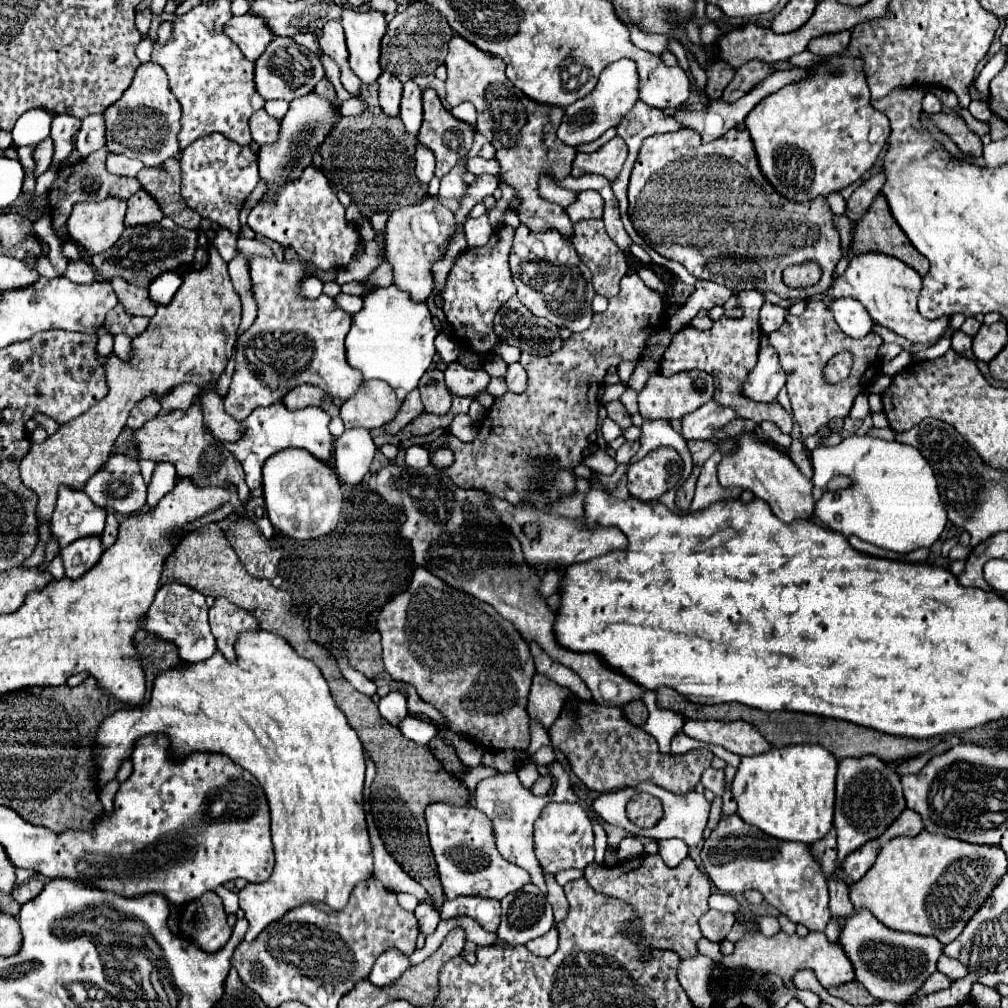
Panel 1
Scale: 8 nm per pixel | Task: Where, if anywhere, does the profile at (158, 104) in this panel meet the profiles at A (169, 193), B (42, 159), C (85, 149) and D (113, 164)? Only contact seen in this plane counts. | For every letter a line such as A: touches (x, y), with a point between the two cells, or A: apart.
A: touches (162, 163)
B: apart
C: touches (104, 130)
D: touches (128, 156)

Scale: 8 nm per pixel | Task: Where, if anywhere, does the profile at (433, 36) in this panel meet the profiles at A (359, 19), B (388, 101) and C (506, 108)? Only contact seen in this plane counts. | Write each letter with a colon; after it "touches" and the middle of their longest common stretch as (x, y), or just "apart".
A: touches (379, 62)
B: touches (393, 75)
C: touches (447, 48)

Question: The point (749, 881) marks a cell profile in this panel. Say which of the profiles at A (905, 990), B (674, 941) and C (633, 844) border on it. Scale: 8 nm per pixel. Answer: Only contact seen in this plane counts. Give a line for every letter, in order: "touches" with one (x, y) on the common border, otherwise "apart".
A: touches (828, 896)
B: touches (707, 875)
C: apart

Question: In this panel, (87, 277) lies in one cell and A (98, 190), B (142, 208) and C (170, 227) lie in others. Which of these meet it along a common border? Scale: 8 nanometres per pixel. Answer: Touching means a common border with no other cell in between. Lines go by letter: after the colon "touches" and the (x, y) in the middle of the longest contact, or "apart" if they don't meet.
A: apart
B: apart
C: touches (95, 269)

